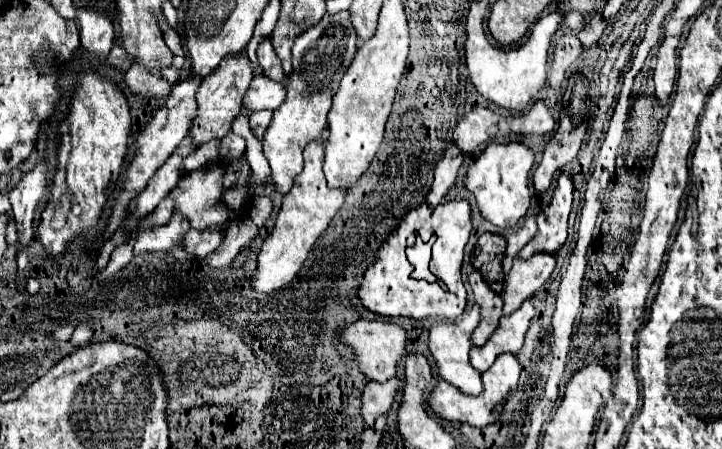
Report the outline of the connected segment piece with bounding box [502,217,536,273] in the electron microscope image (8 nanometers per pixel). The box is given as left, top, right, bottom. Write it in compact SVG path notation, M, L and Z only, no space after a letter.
M528 217L524 221L524 225L516 231L516 233L510 233L508 235L508 245L506 245L506 255L504 255L504 263L502 263L502 269L504 273L510 271L512 267L512 259L518 255L518 251L536 235L536 217Z

